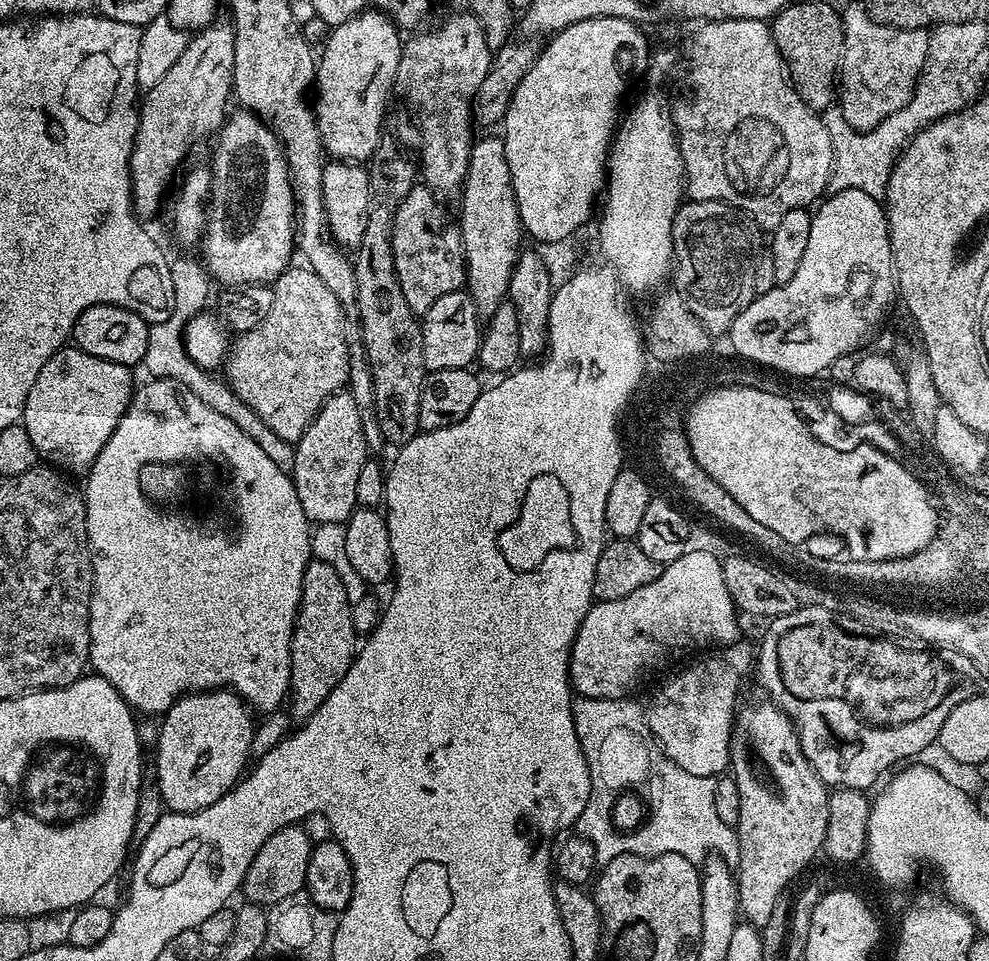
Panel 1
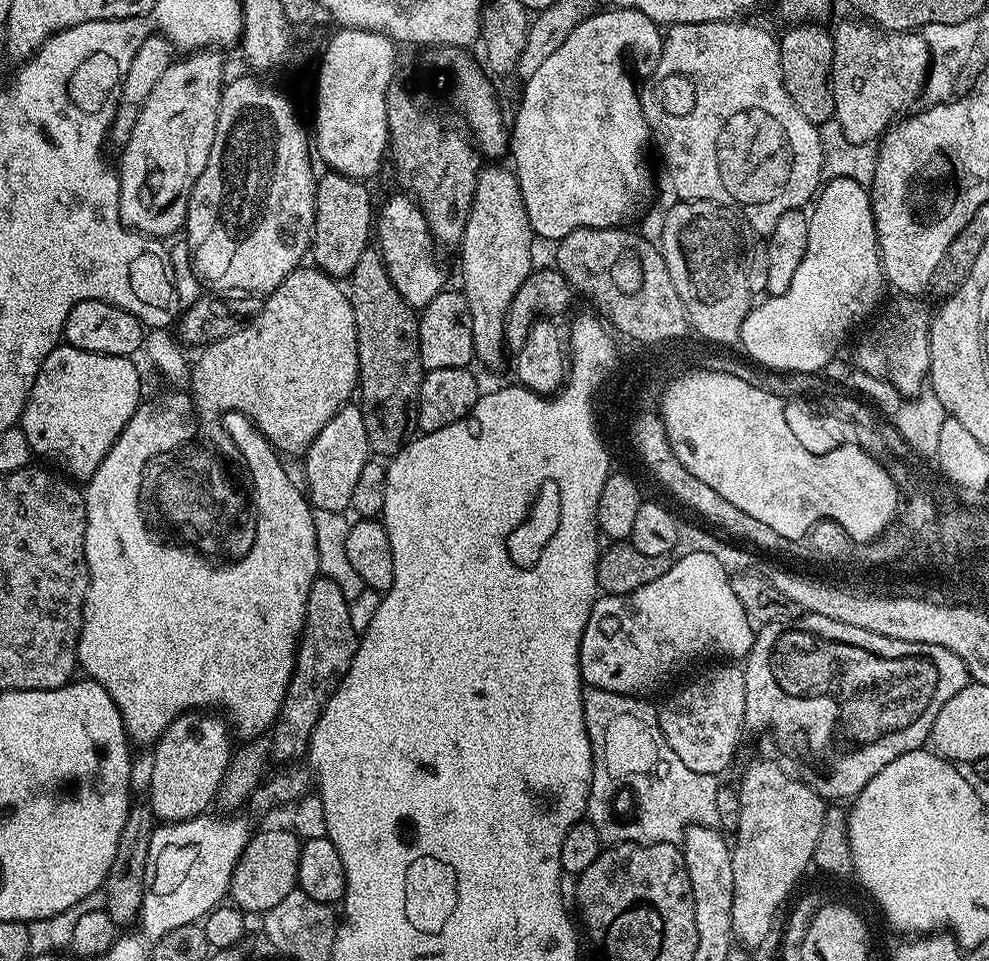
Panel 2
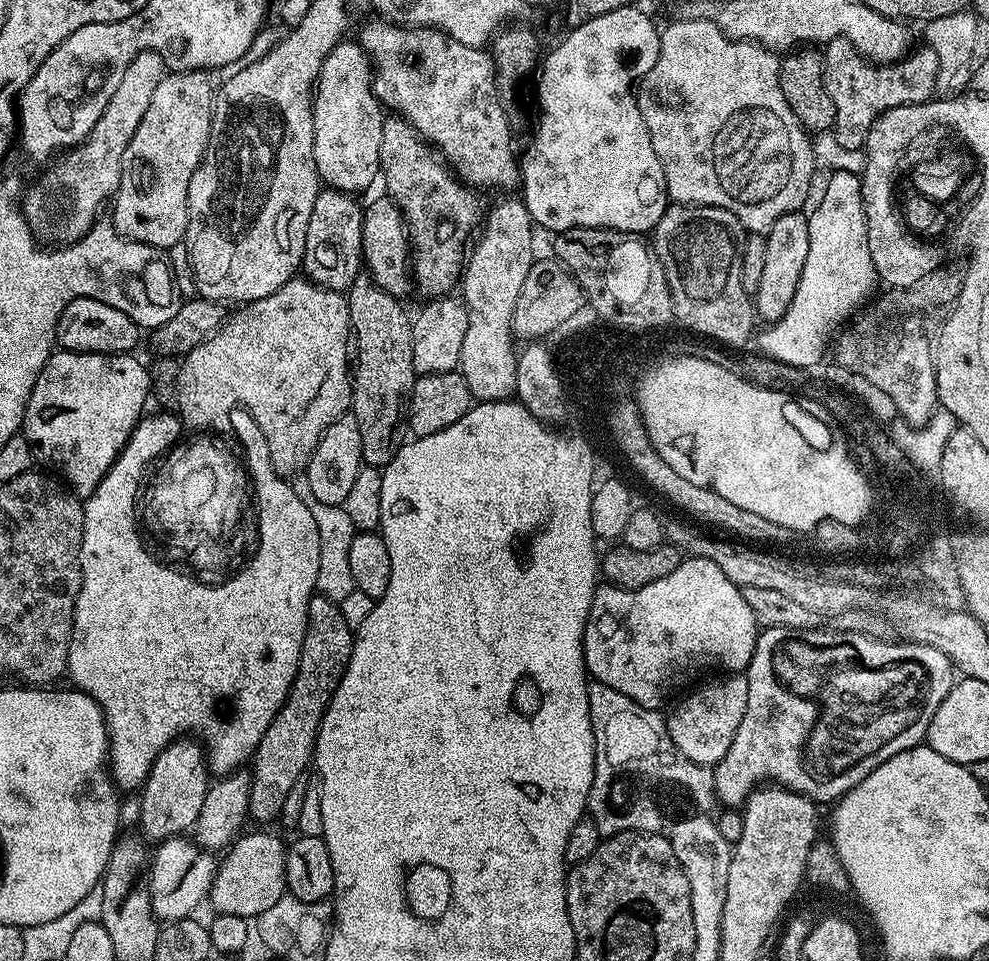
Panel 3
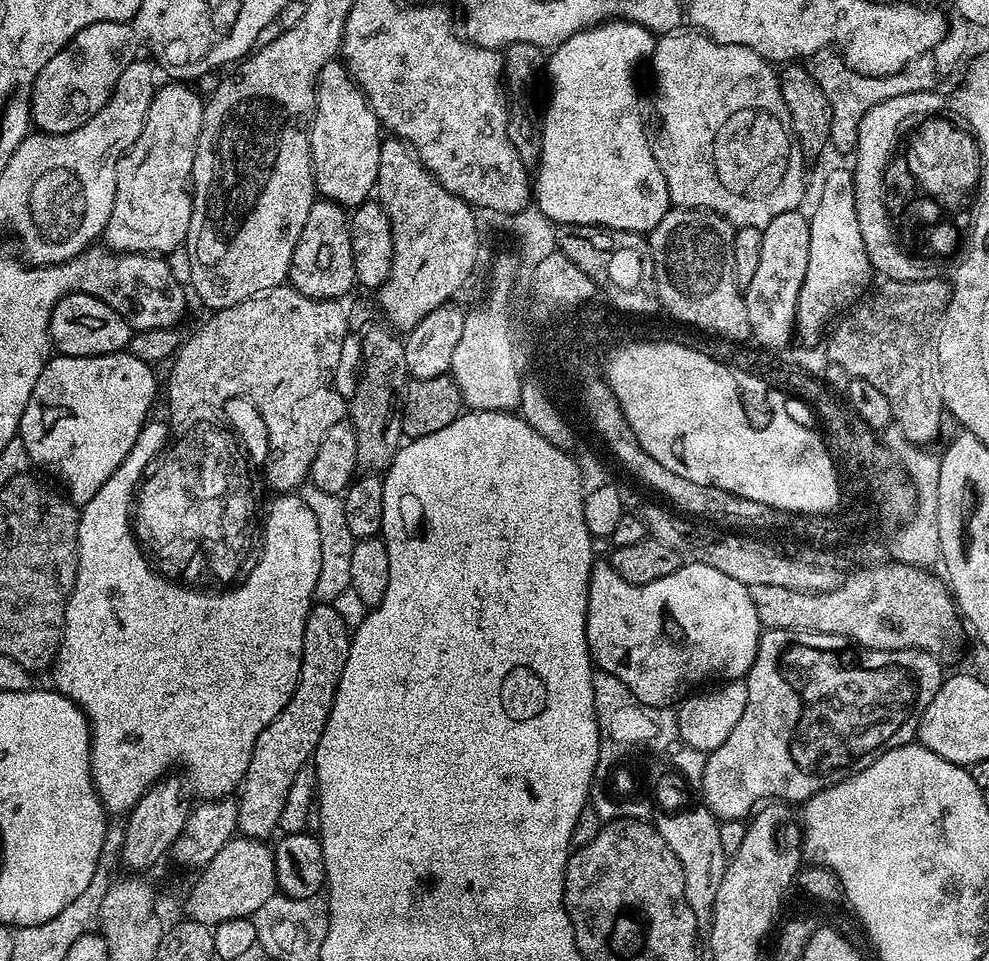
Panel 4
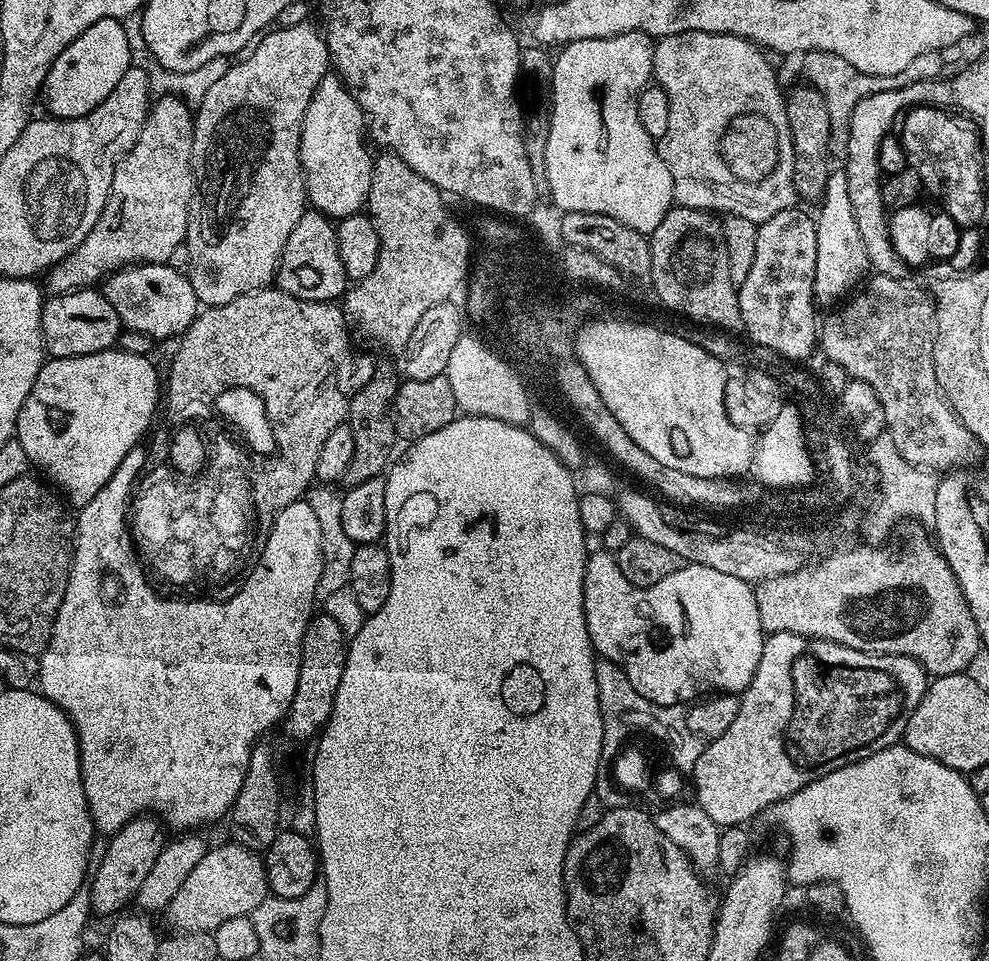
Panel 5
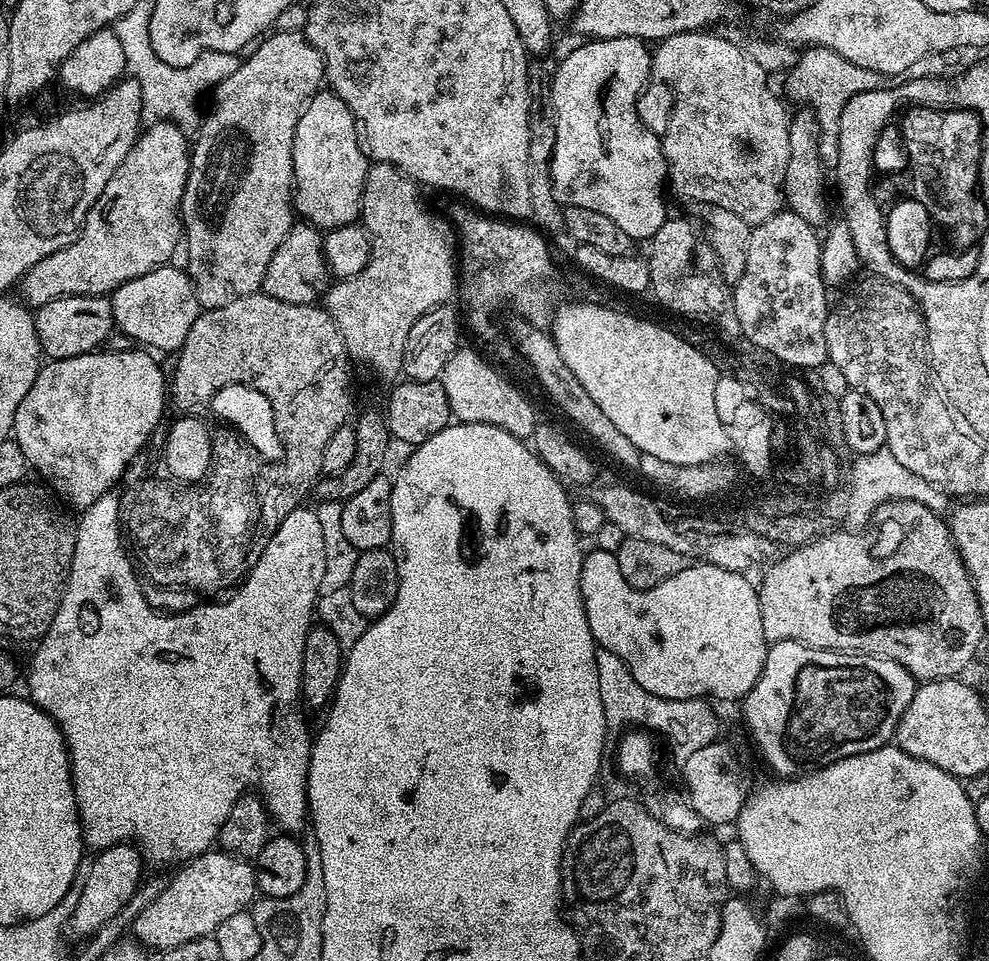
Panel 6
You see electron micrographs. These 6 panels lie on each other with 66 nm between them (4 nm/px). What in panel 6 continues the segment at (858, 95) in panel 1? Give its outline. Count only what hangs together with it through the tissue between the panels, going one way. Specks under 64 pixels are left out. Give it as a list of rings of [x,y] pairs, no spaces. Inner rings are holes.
[[[808,46],[801,51],[797,65],[786,73],[789,96],[787,99],[797,100],[797,105],[807,106],[816,113],[816,121],[820,127],[820,156],[826,162],[835,162],[838,158],[838,122],[842,118],[842,106],[846,106],[846,102],[850,102],[854,94],[879,88],[897,88],[902,86],[905,80],[914,78],[943,76],[946,72],[944,60],[945,57],[940,54],[918,58],[918,62],[910,62],[904,74],[887,76],[874,70],[866,70],[862,66],[854,66],[854,62],[842,58],[842,54],[829,48]]]

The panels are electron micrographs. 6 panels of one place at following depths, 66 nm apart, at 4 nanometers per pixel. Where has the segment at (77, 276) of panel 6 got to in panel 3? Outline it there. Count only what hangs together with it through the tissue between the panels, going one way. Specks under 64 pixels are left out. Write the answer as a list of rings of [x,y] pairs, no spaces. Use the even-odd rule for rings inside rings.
[[[172,70],[154,89],[150,107],[142,122],[138,122],[130,146],[126,146],[120,185],[111,205],[110,219],[119,236],[153,244],[161,250],[169,250],[183,241],[188,229],[190,178],[194,178],[194,170],[202,162],[212,125],[214,84],[208,81],[208,76],[204,70]]]

